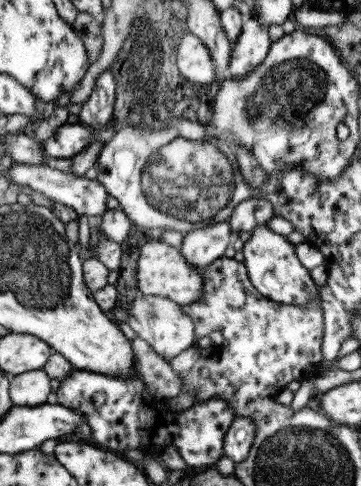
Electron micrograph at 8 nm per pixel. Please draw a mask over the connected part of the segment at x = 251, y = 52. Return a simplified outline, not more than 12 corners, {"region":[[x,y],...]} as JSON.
{"region":[[241,23],[231,47],[231,78],[254,71],[270,46],[266,27]]}

